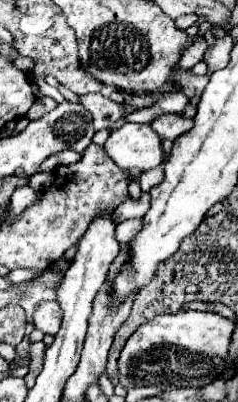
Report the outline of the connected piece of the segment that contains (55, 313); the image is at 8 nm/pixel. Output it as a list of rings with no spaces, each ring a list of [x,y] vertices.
[[[41,301],[35,307],[33,323],[43,333],[55,335],[59,331],[59,327],[61,327],[61,309],[57,307],[57,301]]]

